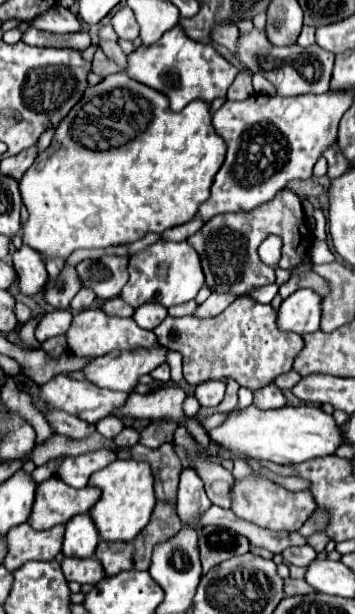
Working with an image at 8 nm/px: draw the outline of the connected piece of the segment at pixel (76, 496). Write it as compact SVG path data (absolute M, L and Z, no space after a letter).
M50 477L36 487L36 501L28 523L36 529L50 529L58 523L68 523L74 515L88 513L102 491L98 487L74 489L58 477Z

